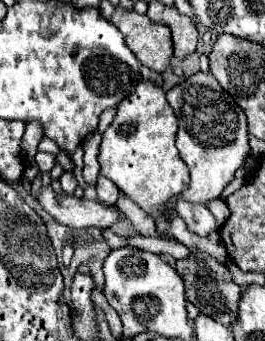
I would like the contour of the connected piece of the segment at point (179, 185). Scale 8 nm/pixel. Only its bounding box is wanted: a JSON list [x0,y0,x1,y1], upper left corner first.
[98,80,226,262]

